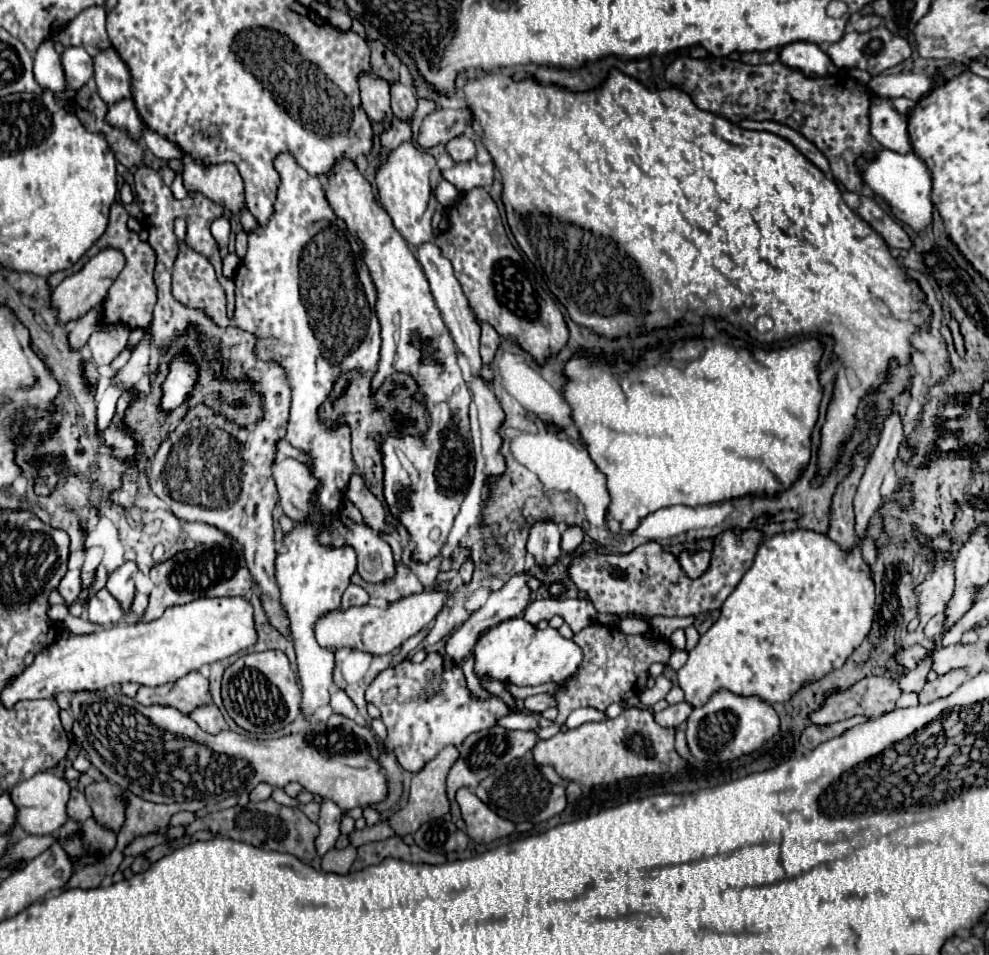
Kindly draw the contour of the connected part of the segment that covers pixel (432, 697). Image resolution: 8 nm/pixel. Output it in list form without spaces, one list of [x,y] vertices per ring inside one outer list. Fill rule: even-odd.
[[[428,653],[422,663],[404,659],[396,669],[384,669],[366,689],[366,701],[380,709],[380,719],[388,729],[386,745],[396,753],[398,763],[412,773],[418,773],[428,761],[432,761],[446,745],[456,745],[482,729],[494,727],[512,709],[500,699],[476,699],[466,685],[460,665],[444,667],[440,653]],[[398,687],[398,697],[392,703],[384,703],[388,689]]]

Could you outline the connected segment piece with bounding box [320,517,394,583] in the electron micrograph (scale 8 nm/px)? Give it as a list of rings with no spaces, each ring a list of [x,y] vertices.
[[[350,519],[334,521],[332,531],[320,533],[320,543],[344,545],[350,543],[358,553],[358,573],[370,583],[380,583],[394,575],[394,557],[390,545],[368,525],[358,525]]]

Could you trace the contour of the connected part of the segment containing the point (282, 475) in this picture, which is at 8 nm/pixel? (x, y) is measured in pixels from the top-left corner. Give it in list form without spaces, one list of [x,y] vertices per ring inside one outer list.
[[[286,457],[272,465],[272,477],[280,495],[280,505],[284,513],[294,521],[306,521],[312,509],[314,489],[318,489],[318,481],[310,475],[308,467],[300,461]]]

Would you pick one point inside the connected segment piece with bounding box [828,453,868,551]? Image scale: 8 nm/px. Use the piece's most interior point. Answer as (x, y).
(842, 531)

